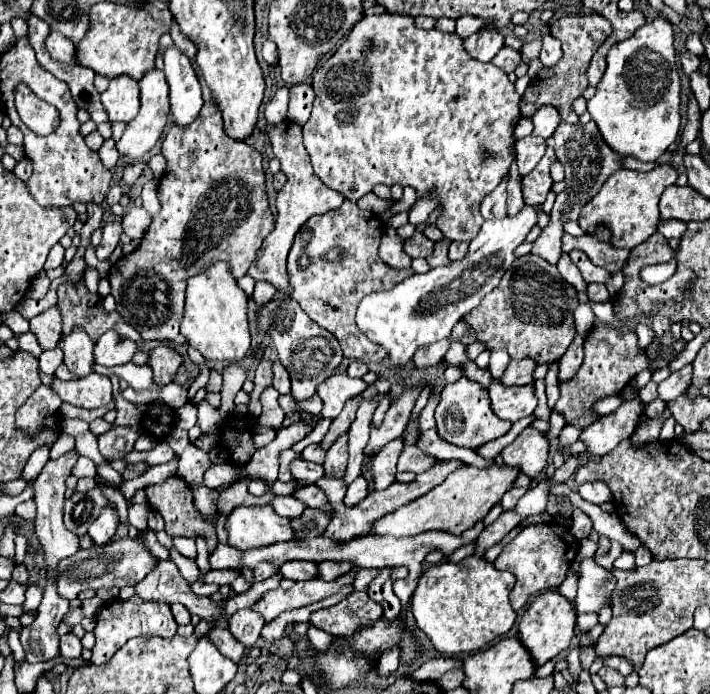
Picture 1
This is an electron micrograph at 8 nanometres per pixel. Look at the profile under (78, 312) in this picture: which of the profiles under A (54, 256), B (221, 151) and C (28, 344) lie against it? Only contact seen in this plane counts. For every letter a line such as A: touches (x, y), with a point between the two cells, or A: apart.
A: apart
B: touches (129, 324)
C: apart

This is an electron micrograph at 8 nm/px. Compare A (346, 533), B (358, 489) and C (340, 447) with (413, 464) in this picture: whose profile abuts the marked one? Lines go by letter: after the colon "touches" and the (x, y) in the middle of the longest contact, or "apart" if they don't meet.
A: touches (425, 470)
B: apart
C: apart

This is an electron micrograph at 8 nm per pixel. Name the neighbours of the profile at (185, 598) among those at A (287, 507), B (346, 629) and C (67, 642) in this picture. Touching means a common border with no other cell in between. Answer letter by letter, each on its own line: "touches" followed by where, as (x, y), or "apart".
A: apart
B: apart
C: apart

